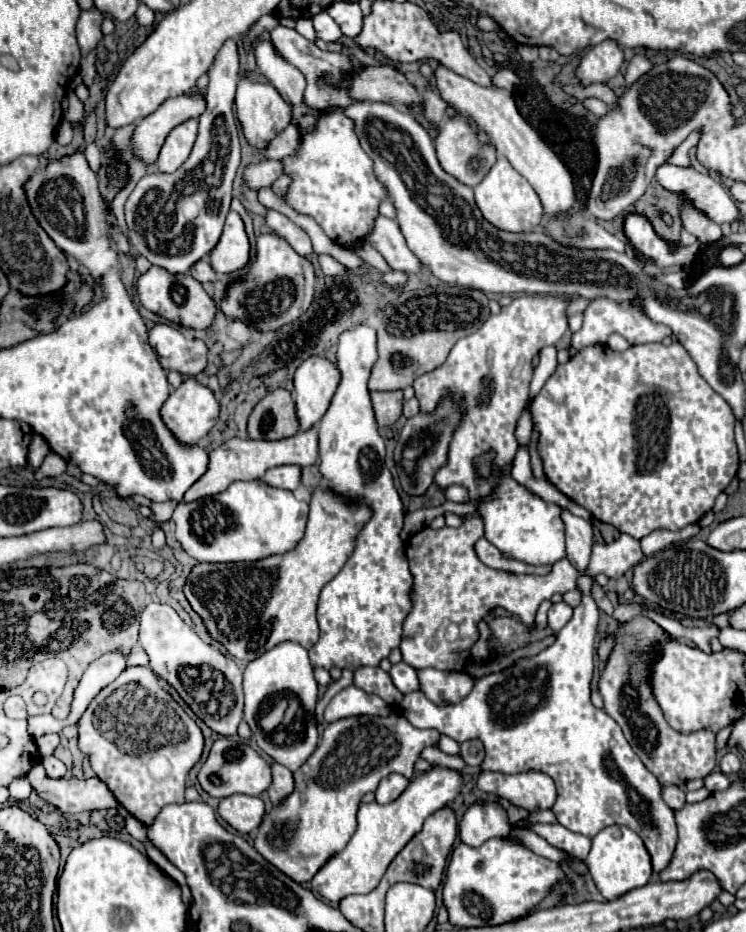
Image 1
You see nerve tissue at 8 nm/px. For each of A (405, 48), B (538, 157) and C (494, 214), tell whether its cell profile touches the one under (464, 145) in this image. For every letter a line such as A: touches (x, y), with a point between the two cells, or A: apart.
A: apart
B: touches (494, 147)
C: touches (487, 172)

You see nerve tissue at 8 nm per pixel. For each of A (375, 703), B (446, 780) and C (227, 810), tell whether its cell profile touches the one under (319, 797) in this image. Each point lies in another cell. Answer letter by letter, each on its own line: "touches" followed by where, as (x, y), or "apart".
A: touches (362, 714)
B: touches (342, 848)
C: touches (260, 823)

